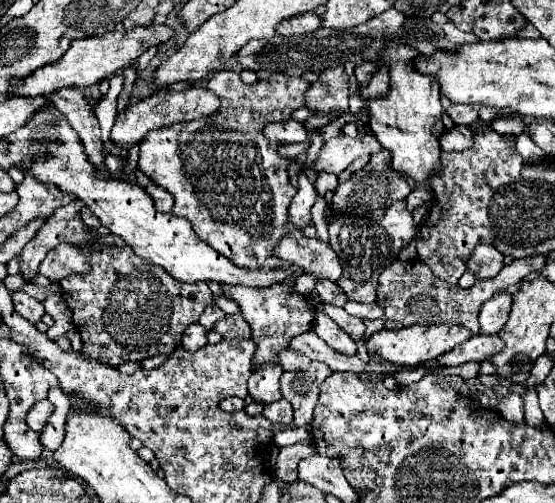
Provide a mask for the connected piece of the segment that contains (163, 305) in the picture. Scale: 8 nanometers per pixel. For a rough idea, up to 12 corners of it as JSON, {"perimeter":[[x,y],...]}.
{"perimeter":[[128,245],[78,247],[60,287],[82,353],[108,365],[178,349],[214,303]]}

